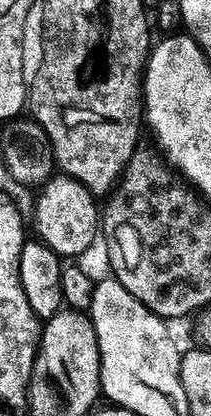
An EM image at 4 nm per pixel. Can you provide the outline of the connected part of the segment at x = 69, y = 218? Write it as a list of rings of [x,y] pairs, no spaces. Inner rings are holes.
[[[54,174],[40,185],[37,205],[33,208],[36,239],[46,244],[62,258],[81,258],[99,236],[99,204],[93,193],[77,180],[64,174]]]

